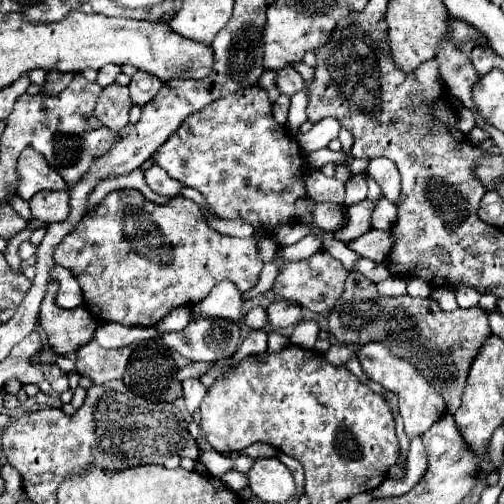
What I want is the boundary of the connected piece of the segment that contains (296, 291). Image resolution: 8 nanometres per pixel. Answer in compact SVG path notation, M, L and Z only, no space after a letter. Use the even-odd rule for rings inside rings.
M277 249L273 261L279 263L279 273L277 273L277 279L271 287L275 297L287 299L287 301L297 301L301 307L305 307L313 313L329 313L333 309L333 305L341 299L343 289L345 289L347 269L337 259L333 259L329 253L325 253L323 249L319 249L309 259L303 259L297 263L283 261L281 249Z

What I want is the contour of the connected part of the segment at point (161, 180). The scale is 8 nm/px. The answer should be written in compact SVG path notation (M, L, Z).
M157 165L145 171L145 181L151 187L151 191L155 191L157 195L165 195L165 197L177 197L179 191L183 189L183 185L179 185L179 181L167 177L167 171Z

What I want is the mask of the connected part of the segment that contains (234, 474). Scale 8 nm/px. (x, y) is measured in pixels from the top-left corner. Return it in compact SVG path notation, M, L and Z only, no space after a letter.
M235 469L227 471L227 473L221 477L221 481L223 481L231 491L243 491L243 489L249 485L247 475L243 475L243 473L235 471Z

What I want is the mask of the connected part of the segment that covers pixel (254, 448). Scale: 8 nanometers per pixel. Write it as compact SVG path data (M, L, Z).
M255 443L251 447L247 447L245 451L241 451L243 455L249 455L253 459L259 459L259 457L275 457L277 455L277 449L269 447L269 445L263 445L263 443Z

